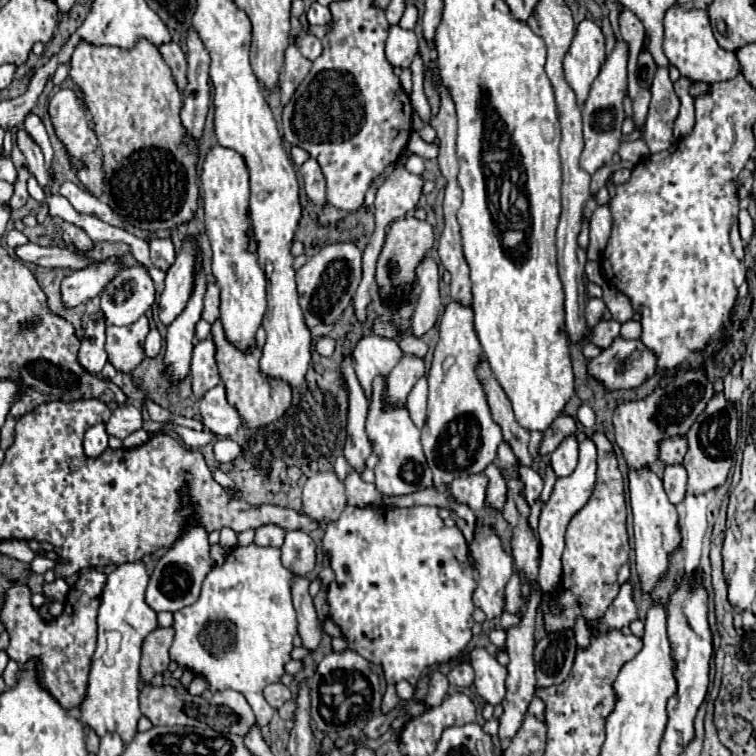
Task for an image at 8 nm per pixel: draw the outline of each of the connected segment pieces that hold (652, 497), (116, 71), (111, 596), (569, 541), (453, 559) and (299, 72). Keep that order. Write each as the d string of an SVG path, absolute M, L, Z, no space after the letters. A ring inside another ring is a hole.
M641 467L641 471L629 469L629 503L633 511L633 529L635 529L635 555L637 555L637 571L641 577L643 591L651 591L661 575L667 571L667 555L679 545L679 529L677 529L677 511L675 505L669 503L661 479L649 469Z
M139 39L133 49L95 47L81 41L71 57L69 77L83 93L85 107L93 115L93 129L103 153L107 205L125 223L145 231L165 231L189 223L197 211L197 163L201 149L199 141L191 141L189 135L185 135L185 127L181 127L181 93L159 49L147 39Z
M125 563L125 565L119 565L111 575L107 575L107 583L99 599L97 649L91 659L87 693L79 707L83 725L91 727L97 735L115 731L121 735L125 743L129 743L137 733L137 721L141 717L141 711L139 711L141 643L147 637L147 633L157 627L157 613L145 603L147 581L149 577L143 563ZM109 641L118 642L119 647L113 659L103 659L107 653Z
M593 433L593 443L597 445L597 483L589 503L577 511L565 533L565 551L563 551L563 573L561 583L555 589L553 599L561 603L561 611L553 613L549 599L541 601L541 611L545 619L545 631L553 633L559 629L569 629L575 625L577 617L583 617L587 623L601 619L603 611L619 593L617 571L629 559L629 537L625 527L625 493L623 477L617 469L617 459L613 447L605 433Z
M347 505L345 511L339 515L337 521L329 523L325 529L325 537L323 537L323 553L329 557L329 565L335 573L333 583L327 589L327 603L329 603L329 615L331 619L341 627L349 649L357 651L359 655L363 655L365 659L369 659L369 663L379 665L383 669L385 681L387 683L399 683L399 681L409 681L413 687L417 687L421 673L425 669L429 669L435 663L441 661L449 661L455 659L457 653L461 653L467 643L471 641L471 627L473 627L473 591L475 591L475 571L467 559L467 543L463 533L457 527L445 527L443 519L439 519L437 515L437 507L407 507L407 509L393 509L393 507L351 507Z
M291 43L285 51L285 65L283 65L283 73L281 73L281 103L287 105L289 99L293 97L295 89L299 87L299 83L307 77L311 69L311 61L305 59L301 55L301 51Z

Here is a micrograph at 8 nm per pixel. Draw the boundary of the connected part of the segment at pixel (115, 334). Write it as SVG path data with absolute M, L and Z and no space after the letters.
M141 317L139 321L127 327L109 325L105 343L109 363L121 373L131 373L145 359L143 341L147 333L149 333L147 317Z

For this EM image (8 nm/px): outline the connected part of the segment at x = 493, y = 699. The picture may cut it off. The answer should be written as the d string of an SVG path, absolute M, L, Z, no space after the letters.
M485 647L471 649L471 665L475 669L477 693L491 705L497 705L505 697L507 669Z

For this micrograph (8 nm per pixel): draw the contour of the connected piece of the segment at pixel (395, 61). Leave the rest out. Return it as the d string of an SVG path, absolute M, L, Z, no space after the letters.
M399 25L389 29L389 39L385 47L385 55L393 67L409 69L413 57L417 55L417 37L413 31L405 31Z

